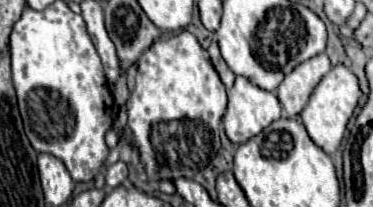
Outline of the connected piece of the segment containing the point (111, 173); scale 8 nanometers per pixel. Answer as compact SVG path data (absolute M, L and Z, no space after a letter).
M118 161L118 163L110 165L110 167L106 169L106 187L108 187L108 189L120 187L122 181L126 179L126 175L128 175L128 167L126 167L126 163Z

